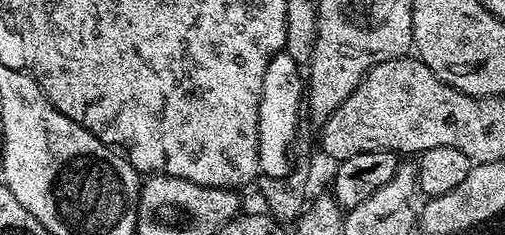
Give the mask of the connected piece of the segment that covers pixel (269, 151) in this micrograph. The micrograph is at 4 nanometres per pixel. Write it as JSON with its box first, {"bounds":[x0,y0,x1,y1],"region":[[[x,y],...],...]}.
{"bounds":[259,51,305,178],"region":[[[286,51],[275,55],[267,66],[259,102],[259,166],[265,177],[285,178],[292,170],[292,144],[300,128],[305,90],[301,65]]]}

